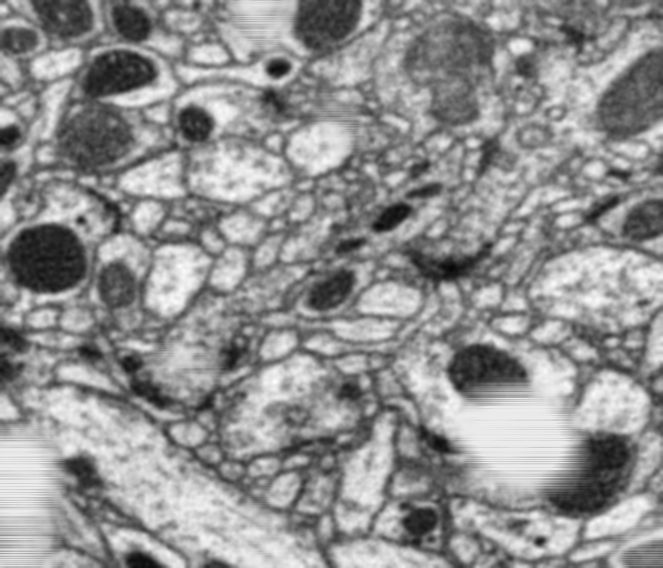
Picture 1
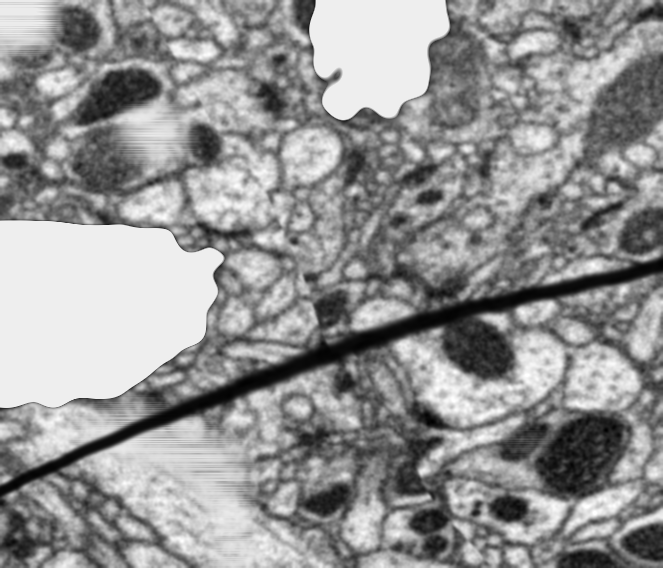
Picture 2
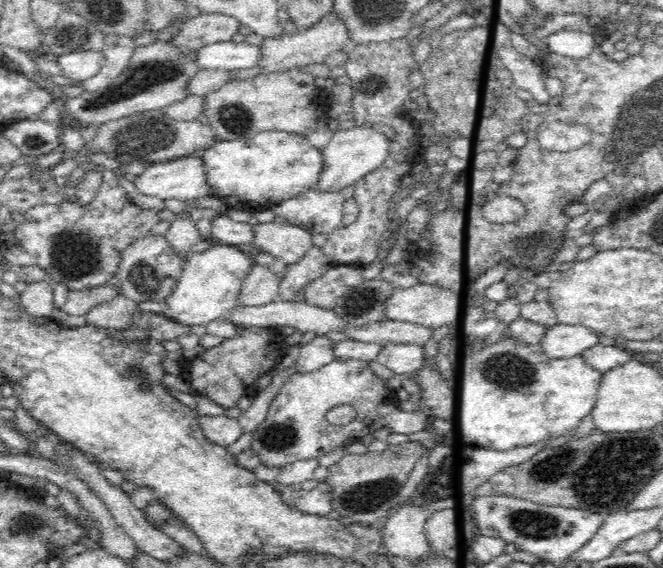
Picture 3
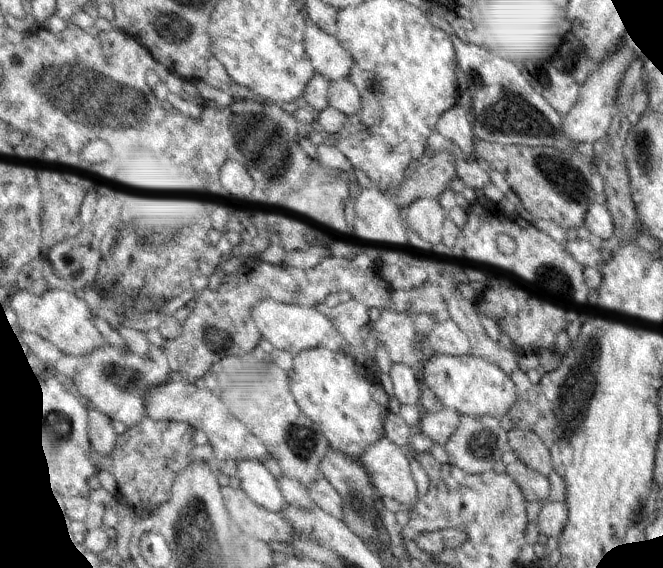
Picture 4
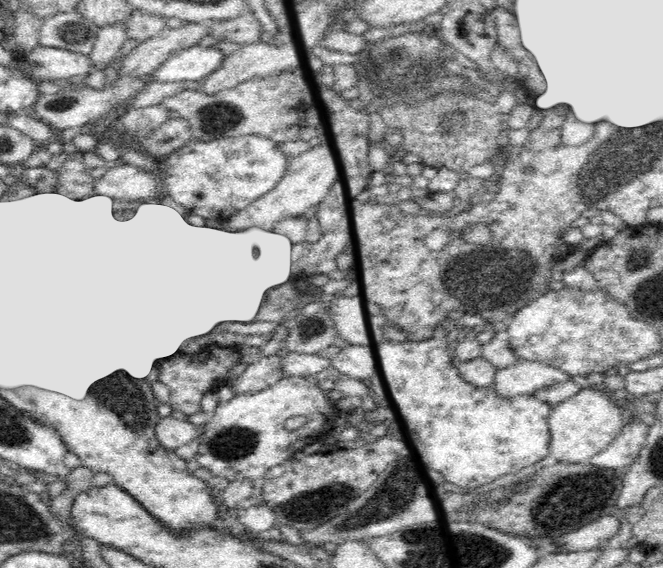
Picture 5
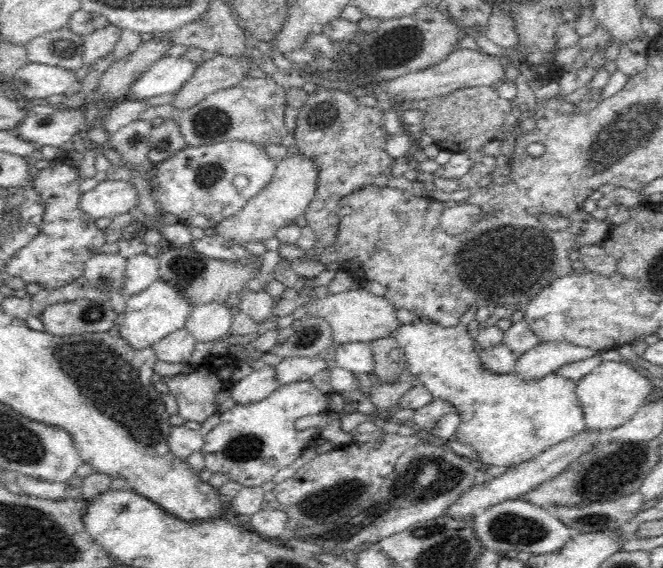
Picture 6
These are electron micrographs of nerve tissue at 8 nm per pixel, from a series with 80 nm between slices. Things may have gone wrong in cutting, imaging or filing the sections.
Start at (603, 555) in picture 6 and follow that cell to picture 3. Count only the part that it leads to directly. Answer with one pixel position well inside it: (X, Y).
(619, 528)

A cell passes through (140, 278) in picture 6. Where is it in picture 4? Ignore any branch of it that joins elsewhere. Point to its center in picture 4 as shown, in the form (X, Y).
(440, 426)

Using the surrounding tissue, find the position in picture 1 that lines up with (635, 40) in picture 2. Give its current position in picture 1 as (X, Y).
(640, 44)

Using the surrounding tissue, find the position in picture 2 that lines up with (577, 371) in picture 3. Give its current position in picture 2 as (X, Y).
(545, 348)

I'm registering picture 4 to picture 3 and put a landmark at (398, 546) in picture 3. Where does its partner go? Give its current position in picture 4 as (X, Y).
(594, 127)

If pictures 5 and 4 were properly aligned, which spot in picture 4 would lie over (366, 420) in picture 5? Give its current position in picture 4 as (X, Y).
(469, 179)

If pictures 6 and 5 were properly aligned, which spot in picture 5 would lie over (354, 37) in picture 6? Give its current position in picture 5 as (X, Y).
(347, 50)

